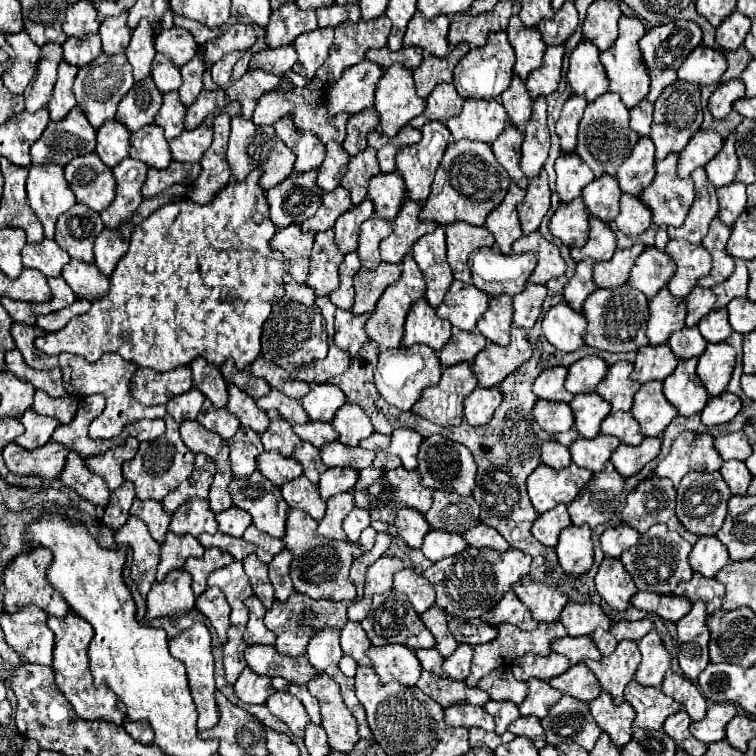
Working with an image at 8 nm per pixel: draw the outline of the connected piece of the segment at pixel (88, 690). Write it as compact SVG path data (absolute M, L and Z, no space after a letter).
M69 612L63 620L49 618L47 626L55 634L55 652L51 668L55 672L59 690L71 702L77 716L83 720L105 720L115 726L121 726L125 722L125 714L117 708L117 696L107 688L93 688L93 676L89 672L89 658L87 658L87 648L93 638L91 624L87 620L81 620L77 614Z

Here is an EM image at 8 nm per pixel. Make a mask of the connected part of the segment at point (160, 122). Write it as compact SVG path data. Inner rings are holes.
M167 92L167 94L163 94L163 106L161 106L159 114L155 116L155 124L163 128L167 140L179 136L179 134L185 130L185 126L183 126L185 110L187 110L187 108L181 104L177 92Z

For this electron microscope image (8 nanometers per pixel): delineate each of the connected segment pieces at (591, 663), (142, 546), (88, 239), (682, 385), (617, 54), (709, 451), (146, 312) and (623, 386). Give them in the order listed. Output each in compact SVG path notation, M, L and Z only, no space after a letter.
M623 640L611 656L601 660L585 660L587 668L597 676L601 688L613 696L615 704L623 702L623 688L633 680L635 670L641 662L637 642Z
M129 516L119 532L115 532L115 542L119 546L127 546L133 552L133 564L139 564L141 578L137 580L137 590L145 598L155 584L157 564L159 564L159 550L161 546L151 538L143 520Z
M75 204L69 212L59 216L55 242L73 258L83 262L93 262L95 238L103 232L103 222L99 212L89 210L83 204Z
M681 360L671 376L663 382L663 394L677 408L679 416L701 414L705 404L709 402L709 394L705 386L697 380L695 374L697 360Z
M621 16L617 42L609 50L601 52L601 62L603 62L607 78L609 78L609 92L617 92L627 110L635 108L635 104L639 104L639 100L643 100L649 94L649 76L647 76L647 68L643 64L643 58L641 58L641 52L637 46L637 42L643 38L643 34L645 34L645 26L639 18Z
M683 432L671 446L671 452L657 464L655 476L657 478L669 478L673 486L679 486L681 478L691 472L715 472L721 468L723 460L719 458L715 446L713 446L711 434L699 434L699 432Z
M251 172L247 176L245 182L235 182L235 184L227 184L215 198L213 202L201 206L201 204L195 204L191 200L181 200L181 202L171 202L163 208L159 208L157 212L153 212L147 220L143 220L133 236L131 236L131 244L129 244L129 250L127 254L119 260L117 268L113 270L111 274L111 288L109 288L109 294L101 300L95 300L91 310L83 316L77 316L77 318L71 318L71 322L61 330L61 332L55 332L55 334L45 334L43 338L35 340L35 346L49 354L49 356L55 356L55 354L61 354L61 352L71 352L71 354L77 354L77 356L83 356L85 360L89 362L97 362L105 352L117 352L121 354L123 360L127 362L133 362L135 366L141 366L141 368L151 368L155 372L169 372L177 366L185 366L189 364L191 360L195 360L197 356L203 356L209 364L215 364L215 366L221 366L225 360L233 358L235 366L239 370L243 370L247 364L251 364L259 352L261 352L261 330L263 330L263 322L269 318L271 314L271 306L273 302L281 300L283 298L283 276L289 271L289 260L279 251L274 251L270 248L271 238L275 236L275 226L269 218L269 207L265 202L265 192L259 188L259 172Z
M617 362L609 368L603 382L597 386L597 394L605 398L613 410L611 412L629 412L633 404L633 396L639 390L639 384L635 384L631 376L633 366L629 362Z

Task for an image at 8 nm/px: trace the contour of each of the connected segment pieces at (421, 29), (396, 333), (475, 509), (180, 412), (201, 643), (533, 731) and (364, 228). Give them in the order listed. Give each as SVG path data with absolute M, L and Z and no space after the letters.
M417 12L411 22L407 24L403 46L419 46L425 52L443 58L449 54L449 42L447 42L447 30L449 30L449 18L439 16L431 22L425 22L421 14Z
M411 254L405 256L405 260L403 260L401 266L403 266L403 274L401 274L399 282L393 284L393 286L389 286L389 288L383 292L383 296L379 298L379 304L377 304L375 312L369 316L369 320L367 320L367 324L365 324L365 332L367 332L369 340L377 342L381 350L403 346L401 342L403 342L405 318L407 318L407 314L409 314L409 308L425 294L423 274L421 274L421 270L419 270L419 266L417 266L417 262L413 260Z
M437 490L425 520L435 530L465 534L469 528L479 524L479 506L473 496L459 496Z
M191 388L189 392L181 394L181 396L175 396L173 400L169 400L167 404L167 412L173 416L173 420L177 420L179 424L185 422L185 420L195 420L199 410L201 410L201 404L203 404L205 396L197 390L197 388Z
M195 622L189 630L179 634L177 638L169 640L169 650L171 654L181 660L187 668L187 678L189 678L189 688L199 712L197 720L197 730L209 730L219 722L219 710L217 710L217 700L215 700L215 678L213 678L213 652L211 652L211 634L203 622Z
M527 716L527 718L517 718L515 722L509 724L509 730L515 734L515 736L527 736L531 740L539 740L539 738L545 738L545 732L541 728L541 720L537 716Z
M369 218L367 222L361 224L361 234L359 234L359 260L363 268L375 270L381 262L379 258L379 242L391 234L391 222L379 220L379 218Z

